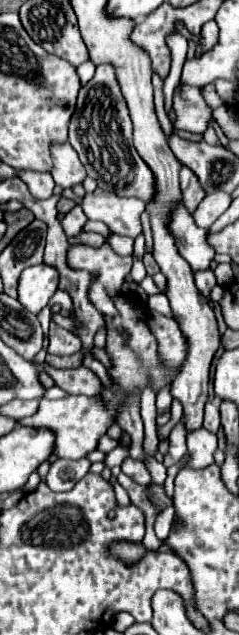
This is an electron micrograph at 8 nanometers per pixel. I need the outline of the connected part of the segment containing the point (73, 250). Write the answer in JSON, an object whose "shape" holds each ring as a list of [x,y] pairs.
{"shape":[[[104,242],[100,248],[88,246],[88,244],[74,244],[68,248],[66,254],[68,266],[74,270],[88,270],[104,274],[104,280],[100,280],[110,296],[118,296],[120,286],[124,278],[130,274],[132,268],[132,256],[118,256],[108,242]]]}

